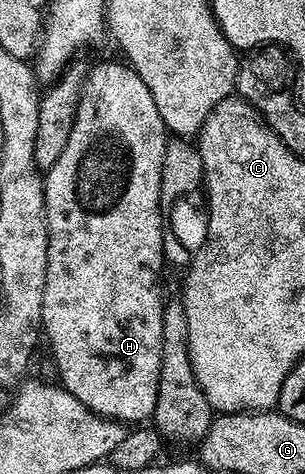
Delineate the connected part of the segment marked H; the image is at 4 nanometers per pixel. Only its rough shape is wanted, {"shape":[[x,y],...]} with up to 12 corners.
{"shape":[[93,63],[44,172],[60,386],[152,416],[167,132]]}

